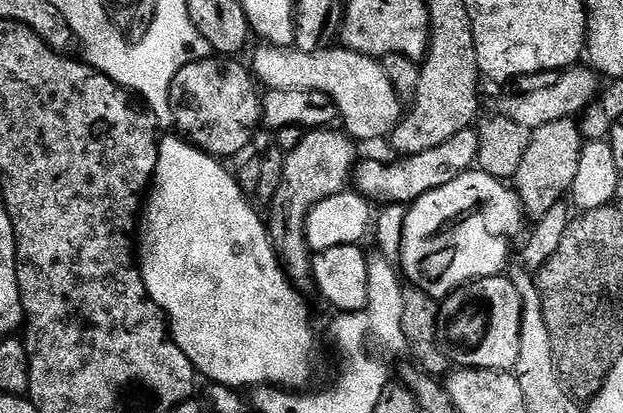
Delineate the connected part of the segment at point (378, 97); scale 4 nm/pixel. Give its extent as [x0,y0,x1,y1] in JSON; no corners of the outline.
[250,45,402,140]

